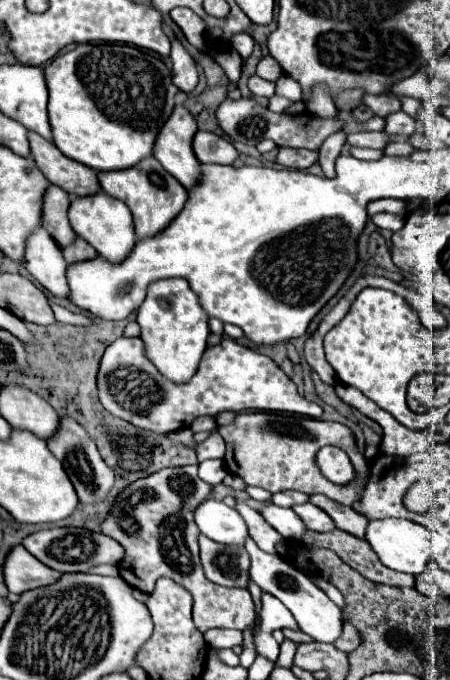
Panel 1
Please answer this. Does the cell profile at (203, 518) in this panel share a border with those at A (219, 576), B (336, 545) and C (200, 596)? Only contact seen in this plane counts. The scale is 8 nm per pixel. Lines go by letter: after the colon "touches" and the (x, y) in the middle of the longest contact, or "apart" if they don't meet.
A: touches (220, 542)
B: apart
C: touches (195, 519)

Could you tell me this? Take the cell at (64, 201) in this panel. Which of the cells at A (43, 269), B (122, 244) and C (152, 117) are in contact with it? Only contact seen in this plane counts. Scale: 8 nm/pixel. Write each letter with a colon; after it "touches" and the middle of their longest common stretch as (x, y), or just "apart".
A: touches (52, 238)
B: touches (69, 219)
C: apart

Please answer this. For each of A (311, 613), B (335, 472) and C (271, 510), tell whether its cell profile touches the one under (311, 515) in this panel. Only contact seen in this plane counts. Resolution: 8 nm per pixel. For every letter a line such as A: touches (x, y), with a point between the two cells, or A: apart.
A: apart
B: apart
C: touches (300, 518)

